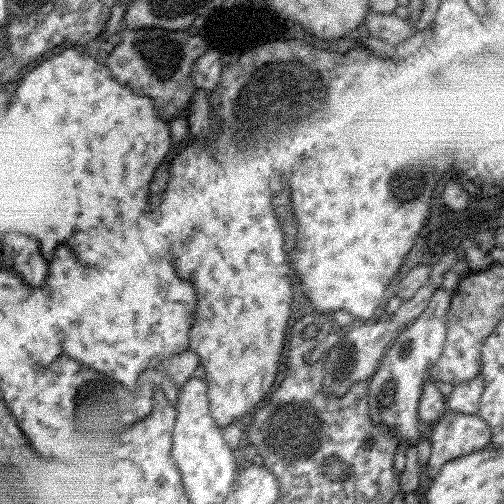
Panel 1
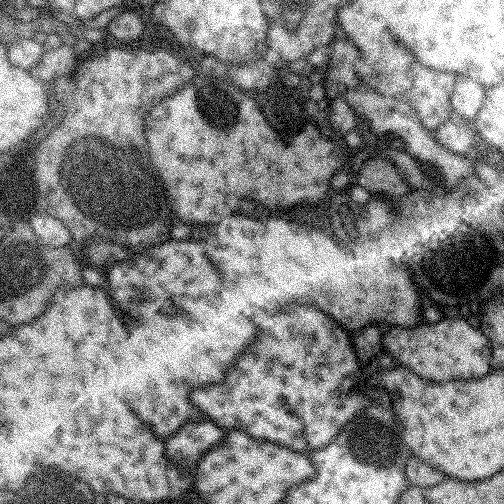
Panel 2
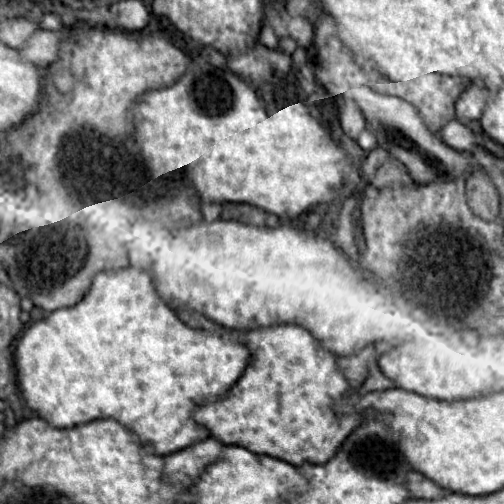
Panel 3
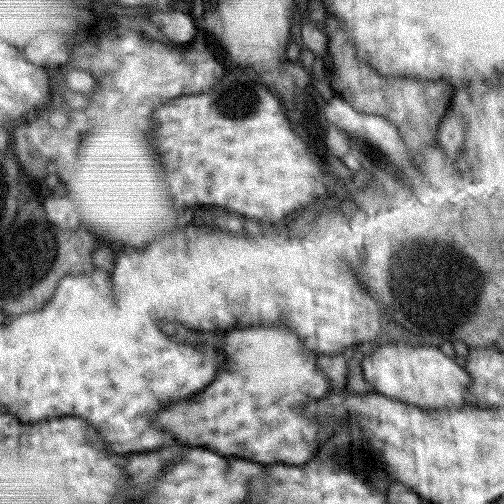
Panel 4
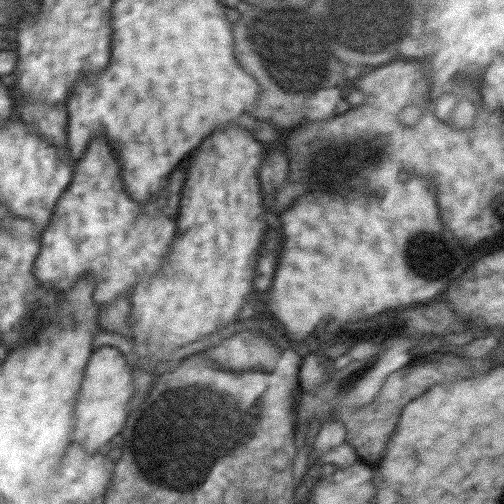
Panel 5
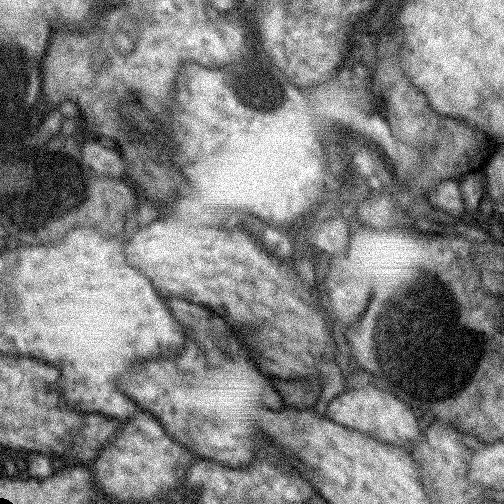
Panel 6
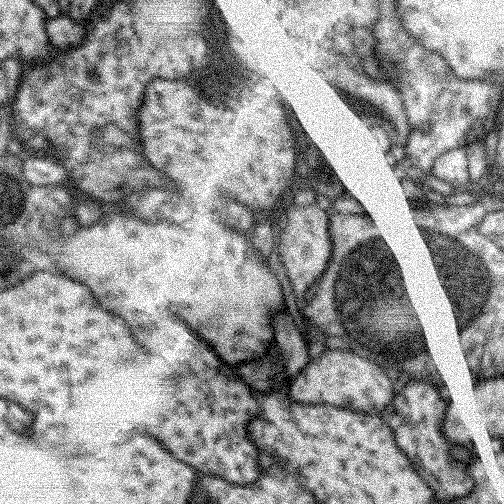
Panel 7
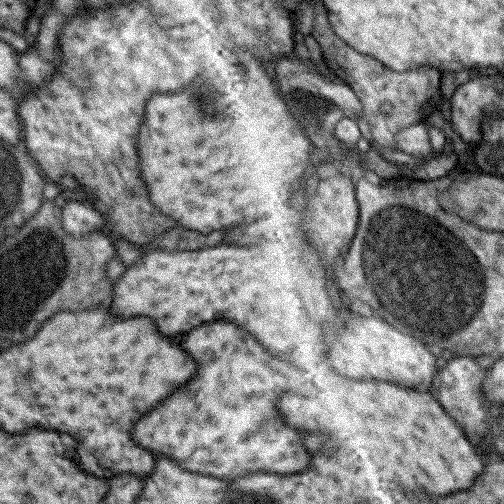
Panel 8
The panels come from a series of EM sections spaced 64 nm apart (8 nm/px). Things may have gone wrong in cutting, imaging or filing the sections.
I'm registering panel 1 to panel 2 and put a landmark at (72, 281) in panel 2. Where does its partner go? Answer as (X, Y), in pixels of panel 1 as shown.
(170, 110)

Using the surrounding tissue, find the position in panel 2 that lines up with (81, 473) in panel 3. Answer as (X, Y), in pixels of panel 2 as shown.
(91, 458)

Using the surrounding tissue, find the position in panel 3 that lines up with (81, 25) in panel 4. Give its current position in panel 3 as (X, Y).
(65, 22)

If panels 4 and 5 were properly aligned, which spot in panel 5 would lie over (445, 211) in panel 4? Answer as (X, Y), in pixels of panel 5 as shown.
(283, 430)

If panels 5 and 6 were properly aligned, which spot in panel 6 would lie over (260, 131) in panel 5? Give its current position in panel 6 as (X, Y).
(138, 223)

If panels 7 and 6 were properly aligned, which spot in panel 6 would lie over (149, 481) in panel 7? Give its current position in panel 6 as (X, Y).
(140, 459)

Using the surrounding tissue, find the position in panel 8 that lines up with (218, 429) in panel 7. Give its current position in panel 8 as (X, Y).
(247, 423)

